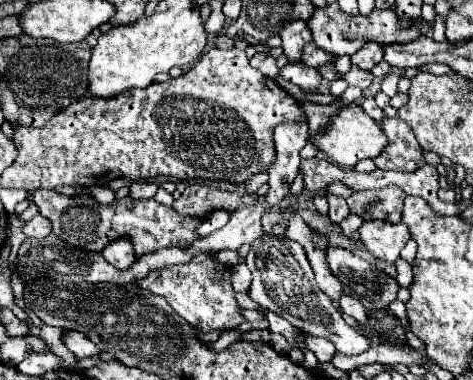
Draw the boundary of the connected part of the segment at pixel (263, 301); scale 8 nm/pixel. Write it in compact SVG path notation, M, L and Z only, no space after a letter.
M264 235L262 239L256 239L252 243L250 255L246 257L246 265L252 271L248 295L260 307L288 319L306 335L324 335L326 339L330 339L330 343L334 343L336 351L342 355L358 355L370 347L370 339L350 329L332 305L332 299L318 289L314 281L314 271L300 243L294 243L286 237Z

